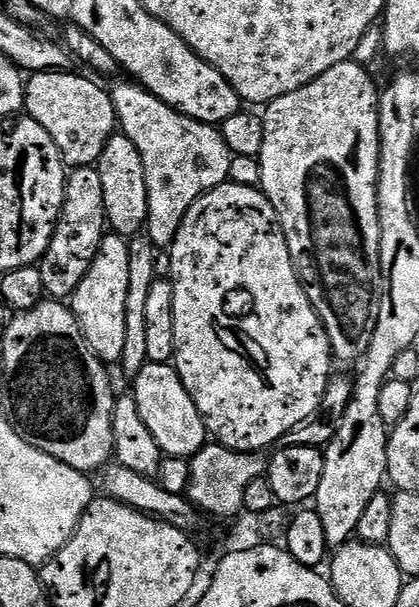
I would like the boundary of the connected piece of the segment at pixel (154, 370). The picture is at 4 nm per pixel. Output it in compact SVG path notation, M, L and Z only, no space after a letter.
M148 363L138 372L133 381L132 396L136 399L136 407L140 407L140 419L148 423L148 431L152 431L152 439L156 439L163 454L168 457L190 459L200 452L208 441L206 422L203 421L196 403L192 403L192 395L188 395L173 364Z

